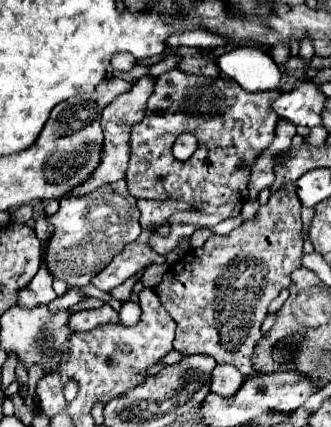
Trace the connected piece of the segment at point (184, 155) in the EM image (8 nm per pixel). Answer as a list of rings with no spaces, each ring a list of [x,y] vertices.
[[[182,133],[174,145],[172,145],[172,155],[178,159],[178,161],[186,161],[192,157],[192,153],[198,149],[198,139],[194,133]]]

